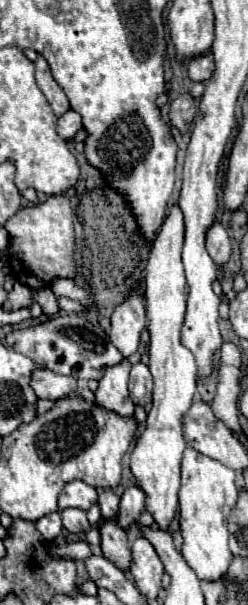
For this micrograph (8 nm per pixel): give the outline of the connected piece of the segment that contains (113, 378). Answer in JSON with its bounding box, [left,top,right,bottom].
[94,360,134,416]

